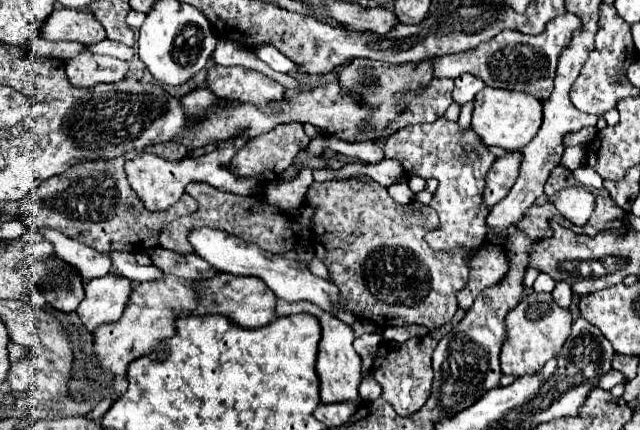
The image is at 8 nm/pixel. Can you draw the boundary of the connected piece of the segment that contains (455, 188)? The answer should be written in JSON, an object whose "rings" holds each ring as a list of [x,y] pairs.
{"rings":[[[445,116],[433,124],[405,126],[385,140],[383,152],[385,158],[399,160],[407,170],[407,174],[411,166],[413,176],[439,180],[439,188],[433,194],[429,206],[437,210],[441,226],[439,230],[431,230],[425,234],[425,242],[433,250],[451,250],[455,246],[467,246],[477,250],[485,242],[487,236],[485,216],[489,214],[489,210],[483,204],[483,188],[485,188],[485,174],[489,172],[497,156],[487,148],[487,144],[481,138],[477,138],[471,126],[461,128],[457,122],[451,122]]]}

